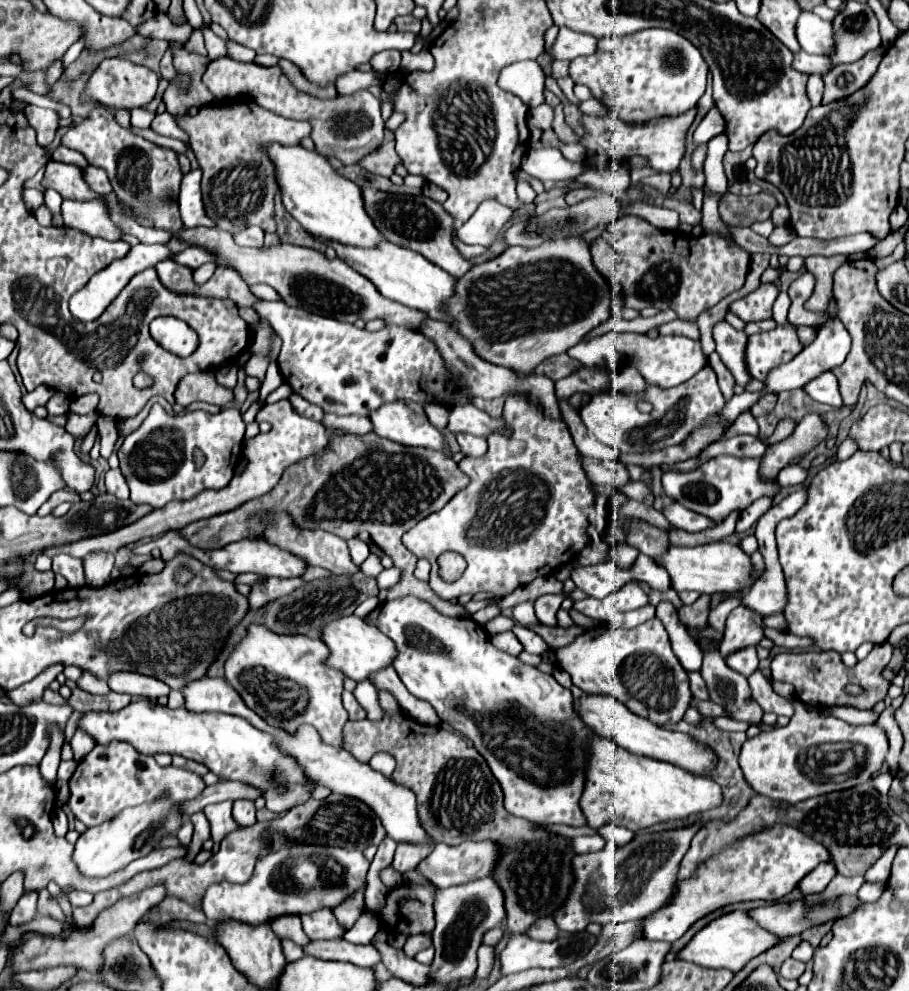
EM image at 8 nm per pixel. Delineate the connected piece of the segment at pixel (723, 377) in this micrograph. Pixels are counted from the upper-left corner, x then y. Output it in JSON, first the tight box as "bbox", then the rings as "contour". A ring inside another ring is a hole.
{"bbox":[710,353,734,399],"contour":[[[712,353],[712,357],[710,357],[710,367],[714,369],[714,373],[716,373],[716,377],[718,377],[718,385],[720,385],[720,389],[722,389],[722,395],[724,395],[726,399],[730,399],[730,397],[734,395],[734,391],[732,391],[732,387],[734,387],[732,373],[724,367],[724,363],[720,363],[720,357],[716,357],[714,353]]]}

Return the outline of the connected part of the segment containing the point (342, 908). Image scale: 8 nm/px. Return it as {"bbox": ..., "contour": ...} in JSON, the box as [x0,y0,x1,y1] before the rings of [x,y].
{"bbox":[334,885,366,929],"contour":[[[366,885],[360,887],[354,895],[350,895],[348,901],[344,901],[342,905],[338,905],[334,909],[336,918],[346,929],[350,929],[356,923],[356,919],[362,915],[362,911],[364,911],[364,891],[366,891]]]}

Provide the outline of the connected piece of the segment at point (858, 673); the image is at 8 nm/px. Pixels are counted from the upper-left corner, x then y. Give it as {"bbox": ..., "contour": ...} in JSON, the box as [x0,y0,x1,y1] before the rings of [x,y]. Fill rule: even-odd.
{"bbox":[772,643,892,709],"contour":[[[882,643],[876,645],[864,661],[858,661],[854,667],[846,667],[840,661],[840,655],[834,651],[808,651],[808,653],[780,653],[772,659],[772,677],[778,681],[788,681],[794,685],[794,695],[798,701],[808,703],[812,707],[832,707],[832,705],[848,705],[856,709],[872,709],[878,701],[882,701],[888,693],[890,683],[882,677],[884,667],[892,657],[892,645]],[[846,685],[858,685],[862,689],[860,695],[846,693]]]}

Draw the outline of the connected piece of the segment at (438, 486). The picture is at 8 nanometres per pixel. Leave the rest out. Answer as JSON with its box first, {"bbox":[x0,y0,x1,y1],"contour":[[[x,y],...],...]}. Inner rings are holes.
{"bbox":[178,431,470,617],"contour":[[[372,431],[366,433],[366,435],[352,435],[352,433],[334,435],[334,437],[330,437],[330,443],[324,449],[324,455],[320,455],[320,463],[294,463],[294,465],[286,467],[286,471],[282,473],[278,485],[272,491],[264,493],[262,497],[256,497],[256,499],[250,499],[250,501],[242,503],[240,507],[236,507],[236,511],[232,509],[232,511],[222,513],[222,515],[214,515],[214,517],[208,517],[208,519],[188,523],[186,527],[178,529],[178,533],[194,547],[220,549],[220,547],[224,547],[232,541],[240,541],[242,535],[246,535],[246,539],[248,539],[250,535],[260,535],[264,531],[264,527],[260,523],[252,521],[252,513],[258,511],[258,509],[266,509],[266,511],[272,511],[272,513],[274,511],[286,511],[286,513],[292,515],[296,527],[300,527],[300,529],[324,529],[324,531],[330,531],[330,533],[340,535],[344,539],[352,539],[356,533],[368,531],[372,535],[372,541],[388,557],[392,557],[394,567],[398,567],[402,571],[400,573],[401,581],[398,584],[390,589],[379,591],[378,599],[380,602],[406,595],[414,595],[418,599],[424,599],[424,601],[432,603],[442,615],[448,615],[448,617],[466,617],[468,615],[470,617],[470,613],[464,607],[460,609],[458,605],[452,605],[450,601],[440,599],[428,587],[428,583],[418,581],[414,577],[413,571],[418,559],[400,543],[400,537],[408,529],[412,529],[420,519],[428,517],[430,513],[440,511],[452,499],[452,495],[460,487],[464,487],[464,483],[468,483],[468,477],[464,477],[464,473],[458,471],[458,465],[442,451],[434,451],[434,449],[426,449],[426,447],[406,447],[406,445],[394,443],[390,439],[378,437]],[[326,451],[334,451],[334,465],[328,459],[324,459],[324,465],[322,465],[322,457],[326,457]]]}

